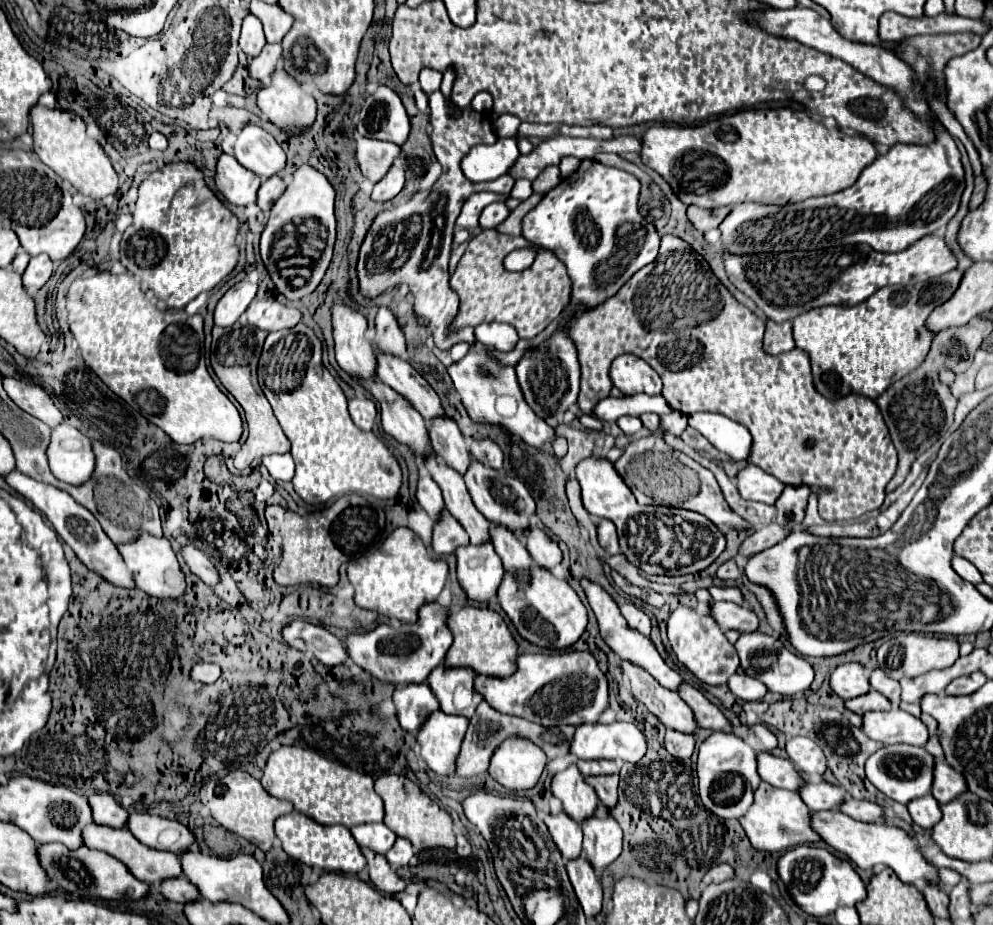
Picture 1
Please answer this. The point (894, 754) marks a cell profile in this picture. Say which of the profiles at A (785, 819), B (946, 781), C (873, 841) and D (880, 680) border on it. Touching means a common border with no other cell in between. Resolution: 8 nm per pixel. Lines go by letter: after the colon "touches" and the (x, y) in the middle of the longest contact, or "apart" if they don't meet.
A: apart
B: touches (932, 775)
C: apart
D: apart

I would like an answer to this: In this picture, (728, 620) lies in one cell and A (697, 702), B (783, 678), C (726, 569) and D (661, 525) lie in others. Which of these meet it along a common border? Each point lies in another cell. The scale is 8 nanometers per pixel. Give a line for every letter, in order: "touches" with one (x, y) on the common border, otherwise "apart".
A: apart
B: touches (750, 632)
C: apart
D: apart

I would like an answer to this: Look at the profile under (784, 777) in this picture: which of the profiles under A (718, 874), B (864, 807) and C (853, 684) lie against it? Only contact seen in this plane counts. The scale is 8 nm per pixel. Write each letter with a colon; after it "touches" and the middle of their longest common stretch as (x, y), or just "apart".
A: apart
B: apart
C: apart

